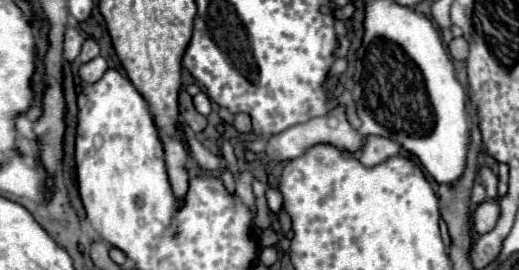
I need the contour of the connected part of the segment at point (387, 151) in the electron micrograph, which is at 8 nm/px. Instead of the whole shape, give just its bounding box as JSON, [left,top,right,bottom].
[361,137,401,167]

